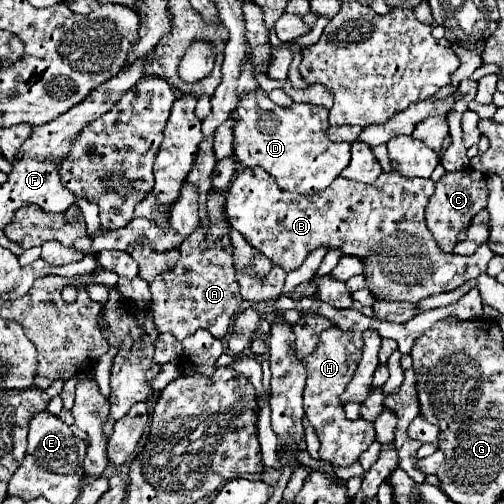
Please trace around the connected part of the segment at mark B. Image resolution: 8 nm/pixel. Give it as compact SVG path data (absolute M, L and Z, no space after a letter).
M253 166L253 168L239 170L231 180L231 186L225 194L227 198L225 210L229 216L229 224L237 232L241 232L251 246L255 246L261 254L265 254L275 264L279 264L285 272L299 268L311 250L325 244L327 248L341 248L343 254L353 254L363 258L367 268L365 270L367 286L375 298L393 300L393 302L419 302L421 298L459 288L463 282L485 272L489 260L495 256L495 252L489 248L487 242L479 244L473 256L449 256L435 244L423 218L433 188L435 182L431 178L403 178L401 174L395 172L383 172L373 184L351 182L339 176L335 178L335 182L331 182L327 190L323 190L323 194L309 196L309 194L293 194L287 190L279 190L271 174L267 174L259 166Z

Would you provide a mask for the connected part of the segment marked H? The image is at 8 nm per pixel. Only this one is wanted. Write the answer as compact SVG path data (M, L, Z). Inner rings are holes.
M329 328L329 330L323 330L317 348L303 360L309 372L305 394L303 394L305 416L321 442L321 448L319 448L321 460L329 462L335 468L349 468L351 464L355 464L359 456L375 440L373 424L361 416L357 420L349 420L341 404L341 394L351 382L357 370L357 364L361 360L361 348L363 348L361 334L349 334L339 328Z

